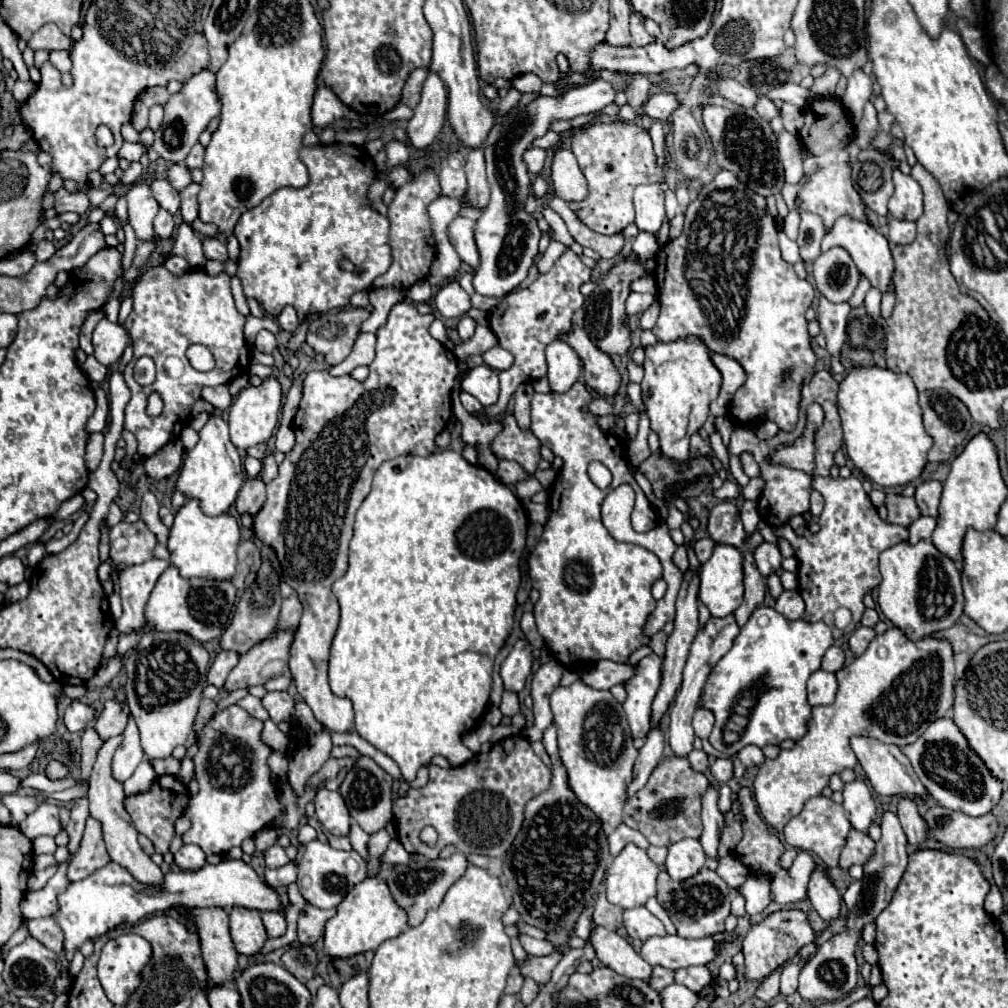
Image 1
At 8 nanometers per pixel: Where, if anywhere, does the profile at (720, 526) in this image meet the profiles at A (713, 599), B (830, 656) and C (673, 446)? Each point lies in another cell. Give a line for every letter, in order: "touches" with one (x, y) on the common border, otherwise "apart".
A: touches (728, 544)
B: apart
C: apart

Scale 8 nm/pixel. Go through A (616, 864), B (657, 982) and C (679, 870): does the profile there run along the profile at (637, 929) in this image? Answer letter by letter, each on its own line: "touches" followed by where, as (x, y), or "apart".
A: touches (634, 907)
B: apart
C: apart

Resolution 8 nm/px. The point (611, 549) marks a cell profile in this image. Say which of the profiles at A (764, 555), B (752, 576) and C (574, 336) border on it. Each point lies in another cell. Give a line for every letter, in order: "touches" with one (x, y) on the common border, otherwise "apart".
A: apart
B: apart
C: touches (587, 386)

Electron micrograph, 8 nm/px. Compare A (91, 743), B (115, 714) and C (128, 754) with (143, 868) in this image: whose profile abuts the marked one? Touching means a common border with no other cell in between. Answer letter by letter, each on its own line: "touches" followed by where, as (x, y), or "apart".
A: touches (94, 761)
B: touches (112, 736)
C: touches (112, 760)

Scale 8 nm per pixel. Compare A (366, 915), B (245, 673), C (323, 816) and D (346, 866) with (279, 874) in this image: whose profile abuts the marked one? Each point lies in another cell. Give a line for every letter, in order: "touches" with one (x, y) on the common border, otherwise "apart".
A: apart
B: apart
C: apart
D: touches (297, 873)

